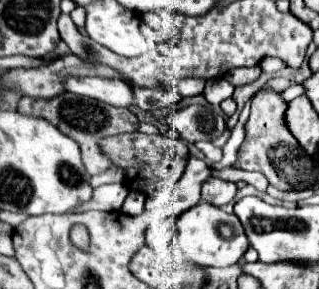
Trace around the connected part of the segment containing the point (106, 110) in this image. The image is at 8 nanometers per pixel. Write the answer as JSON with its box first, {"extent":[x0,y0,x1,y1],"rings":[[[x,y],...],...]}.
{"extent":[17,92,139,176],"rings":[[[65,92],[65,94],[55,96],[51,100],[21,98],[17,110],[21,110],[21,114],[25,114],[25,116],[45,118],[55,128],[59,128],[63,134],[73,138],[81,146],[83,162],[85,162],[85,168],[91,176],[101,174],[101,172],[105,172],[107,168],[113,166],[109,156],[101,150],[99,140],[103,140],[107,136],[117,136],[117,134],[123,134],[123,132],[135,132],[139,128],[137,116],[133,112],[129,112],[127,108],[115,108],[115,106],[109,106],[109,104],[103,104],[103,102],[97,102],[93,98],[85,98],[85,96],[79,96],[79,94],[71,94],[71,92]]]}

